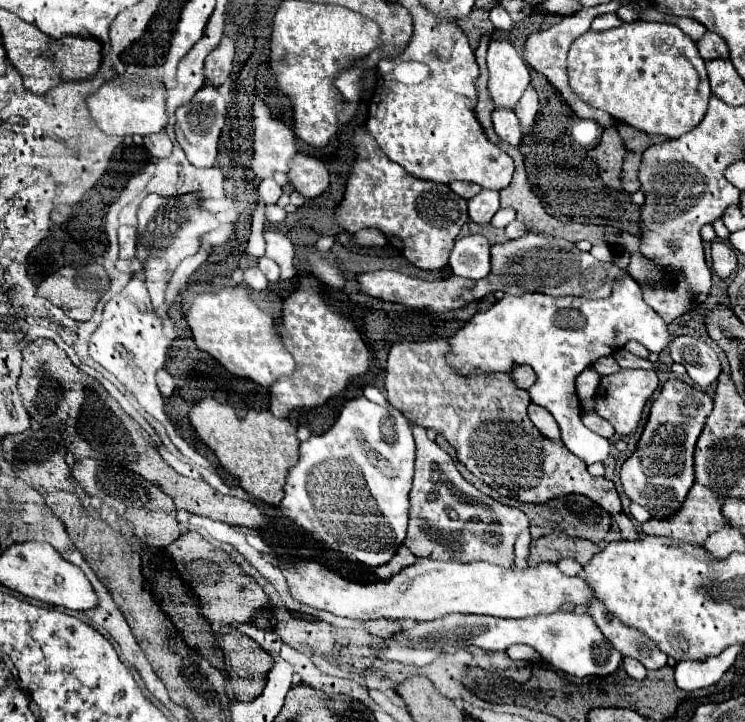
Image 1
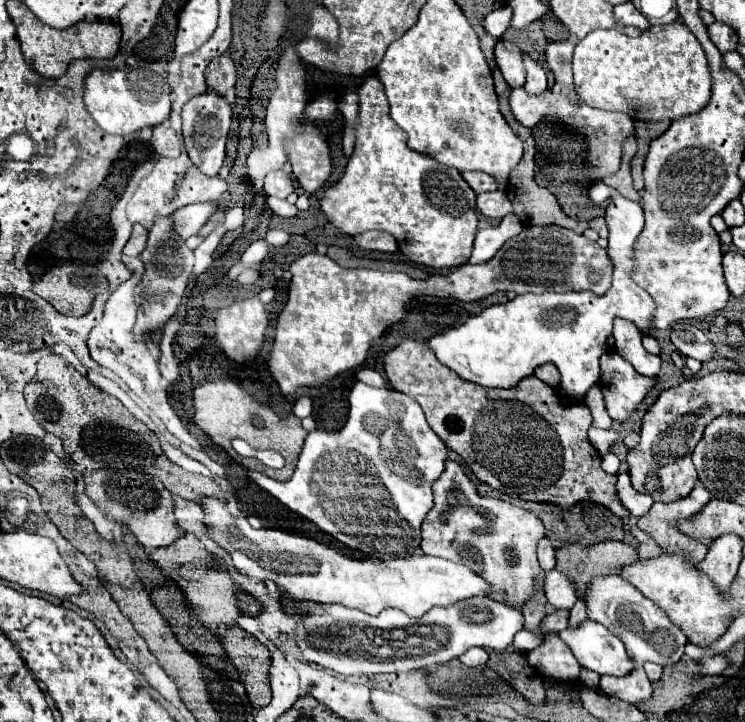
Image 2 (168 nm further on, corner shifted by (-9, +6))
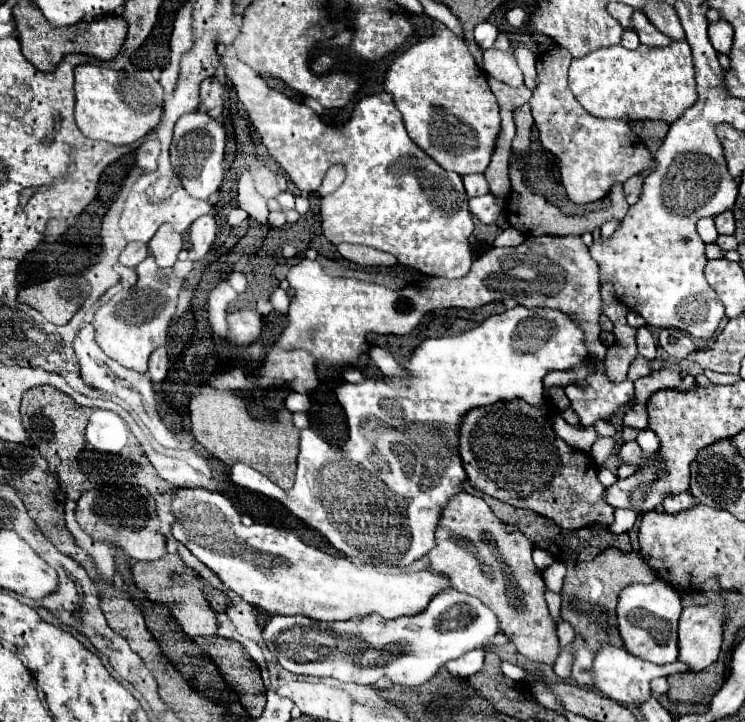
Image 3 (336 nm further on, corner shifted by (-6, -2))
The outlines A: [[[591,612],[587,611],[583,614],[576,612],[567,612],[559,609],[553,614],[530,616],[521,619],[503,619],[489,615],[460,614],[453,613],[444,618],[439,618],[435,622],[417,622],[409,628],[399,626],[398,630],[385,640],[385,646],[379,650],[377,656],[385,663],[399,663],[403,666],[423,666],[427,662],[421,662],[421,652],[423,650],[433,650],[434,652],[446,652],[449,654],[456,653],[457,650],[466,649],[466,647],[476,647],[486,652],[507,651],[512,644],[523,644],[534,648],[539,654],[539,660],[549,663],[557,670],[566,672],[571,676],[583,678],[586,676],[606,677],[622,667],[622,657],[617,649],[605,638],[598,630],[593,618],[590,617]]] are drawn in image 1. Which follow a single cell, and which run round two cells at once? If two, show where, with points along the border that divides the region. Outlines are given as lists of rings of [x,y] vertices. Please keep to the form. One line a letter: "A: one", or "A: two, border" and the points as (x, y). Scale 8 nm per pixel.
A: one

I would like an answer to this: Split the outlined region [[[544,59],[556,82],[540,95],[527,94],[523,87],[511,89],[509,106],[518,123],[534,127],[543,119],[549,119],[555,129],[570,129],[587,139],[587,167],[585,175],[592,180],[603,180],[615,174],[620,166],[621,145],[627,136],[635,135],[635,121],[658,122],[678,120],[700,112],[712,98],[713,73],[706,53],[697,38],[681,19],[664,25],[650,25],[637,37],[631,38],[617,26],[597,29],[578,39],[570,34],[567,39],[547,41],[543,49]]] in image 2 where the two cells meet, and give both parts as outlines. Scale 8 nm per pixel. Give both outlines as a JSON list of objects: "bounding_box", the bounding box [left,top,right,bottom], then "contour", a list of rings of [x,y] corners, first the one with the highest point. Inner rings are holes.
[{"bounding_box":[572,18,713,122],"contour":[[[679,18],[664,25],[650,25],[638,38],[631,38],[617,26],[593,30],[579,39],[572,64],[576,93],[584,103],[599,110],[621,112],[633,121],[658,122],[685,118],[700,112],[712,98],[713,73],[706,53]]]},{"bounding_box":[509,34,635,180],"contour":[[[570,34],[567,39],[559,41],[547,41],[543,49],[544,59],[556,82],[551,89],[547,89],[540,95],[527,94],[523,87],[511,89],[509,94],[509,106],[518,123],[524,127],[534,127],[543,119],[549,119],[555,129],[570,129],[580,133],[587,139],[587,167],[585,175],[592,180],[603,180],[605,176],[615,174],[620,166],[621,145],[627,136],[635,135],[635,126],[632,118],[621,112],[599,110],[584,103],[576,93],[573,82],[573,52],[578,44],[578,37]]]}]

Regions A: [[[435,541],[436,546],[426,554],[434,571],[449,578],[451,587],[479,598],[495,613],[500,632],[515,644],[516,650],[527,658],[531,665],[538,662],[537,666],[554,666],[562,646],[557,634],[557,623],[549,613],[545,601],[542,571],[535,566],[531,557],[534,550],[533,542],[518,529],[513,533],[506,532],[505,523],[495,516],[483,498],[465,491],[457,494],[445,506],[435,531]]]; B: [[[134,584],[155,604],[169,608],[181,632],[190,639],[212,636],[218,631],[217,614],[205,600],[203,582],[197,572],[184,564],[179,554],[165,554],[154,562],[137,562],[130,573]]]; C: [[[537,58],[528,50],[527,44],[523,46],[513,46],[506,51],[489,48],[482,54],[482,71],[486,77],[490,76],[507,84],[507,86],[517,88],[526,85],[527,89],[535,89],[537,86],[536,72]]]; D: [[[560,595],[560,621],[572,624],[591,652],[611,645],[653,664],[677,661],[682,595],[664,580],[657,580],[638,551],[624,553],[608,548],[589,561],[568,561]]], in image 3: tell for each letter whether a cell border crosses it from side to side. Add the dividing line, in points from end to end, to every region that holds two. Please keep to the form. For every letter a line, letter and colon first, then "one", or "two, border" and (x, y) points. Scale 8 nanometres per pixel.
A: one
B: one
C: two, border (512, 48), (512, 55), (523, 74), (524, 84)
D: two, border (656, 579), (649, 583), (633, 582), (626, 585), (619, 593), (615, 616), (624, 648)

